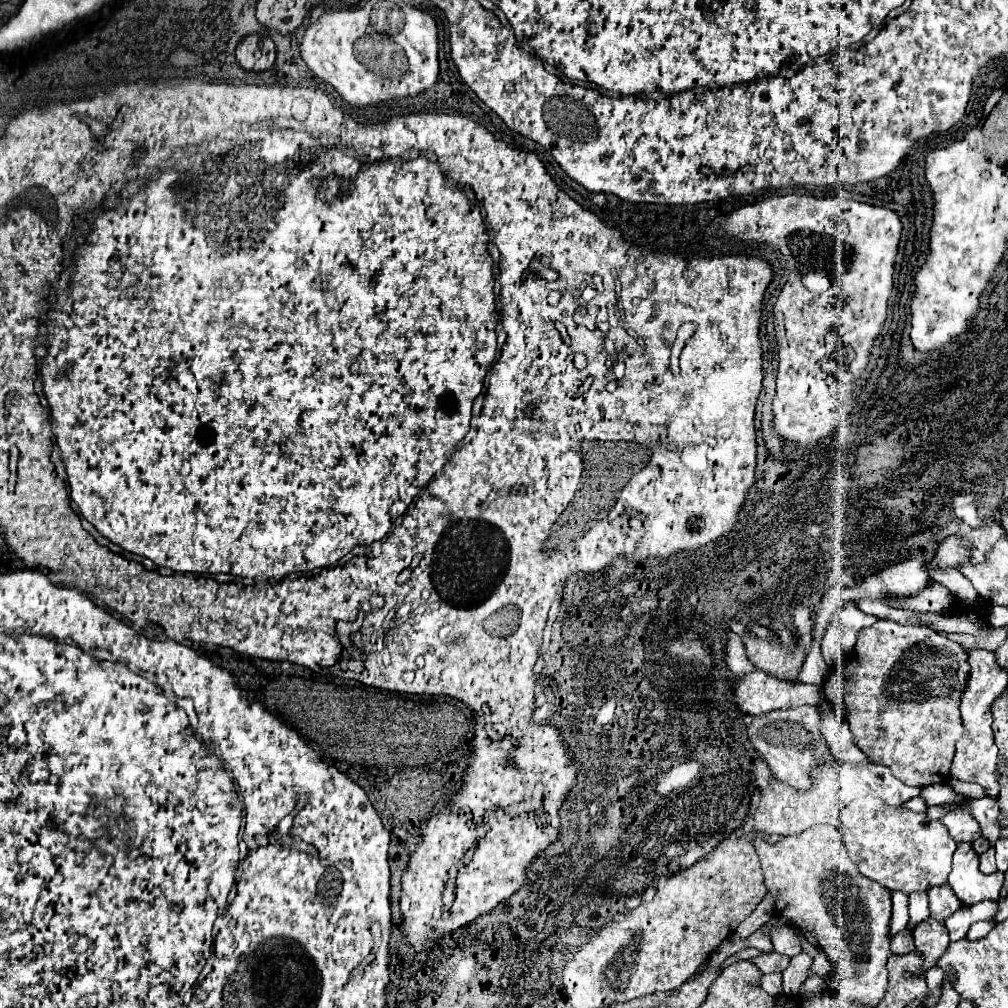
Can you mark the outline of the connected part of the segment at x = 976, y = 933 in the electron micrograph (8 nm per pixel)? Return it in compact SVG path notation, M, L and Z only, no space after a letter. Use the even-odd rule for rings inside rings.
M979 921L979 923L973 923L971 929L969 929L969 933L967 933L967 939L969 939L969 941L977 941L977 939L985 937L985 935L993 929L993 925L995 925L995 923L991 923L991 921Z

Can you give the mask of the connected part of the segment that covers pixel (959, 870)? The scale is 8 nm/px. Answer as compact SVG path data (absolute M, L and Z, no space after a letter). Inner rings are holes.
M971 845L957 847L949 885L963 905L971 907L985 899L999 901L999 891L1003 887L1003 881L1005 881L1003 873L983 875L979 871L979 855L973 853Z

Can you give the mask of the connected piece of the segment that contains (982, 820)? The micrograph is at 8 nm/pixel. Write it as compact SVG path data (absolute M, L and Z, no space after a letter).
M989 797L977 799L975 803L971 803L971 811L973 811L973 817L981 825L983 837L995 841L999 837L999 831L1001 831L1001 827L997 825L997 803L995 803L995 799L989 799Z

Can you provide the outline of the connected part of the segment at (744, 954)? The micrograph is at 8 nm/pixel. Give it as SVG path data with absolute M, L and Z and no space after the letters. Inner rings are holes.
M746 948L743 949L736 954L732 955L728 958L721 966L721 971L724 970L729 965L733 964L734 962L741 961L741 960L750 960L756 956L761 955L763 952L759 951L755 948Z

